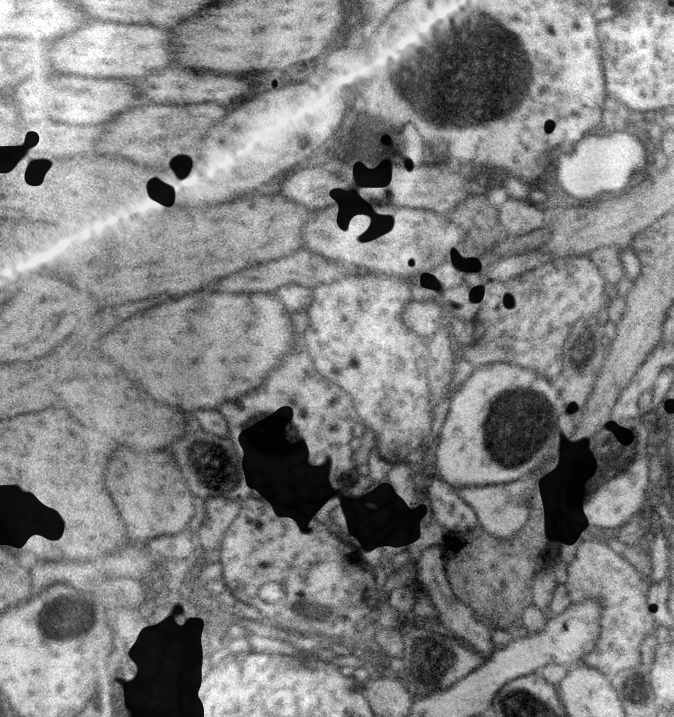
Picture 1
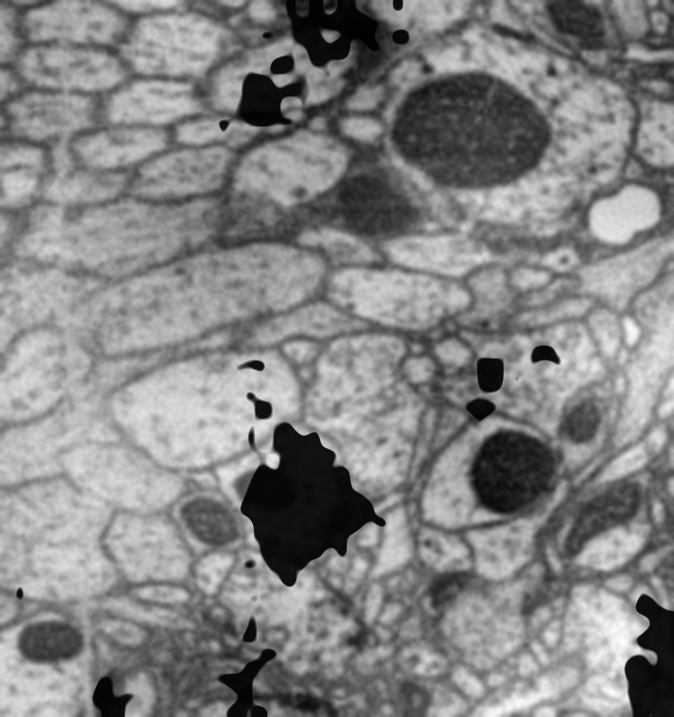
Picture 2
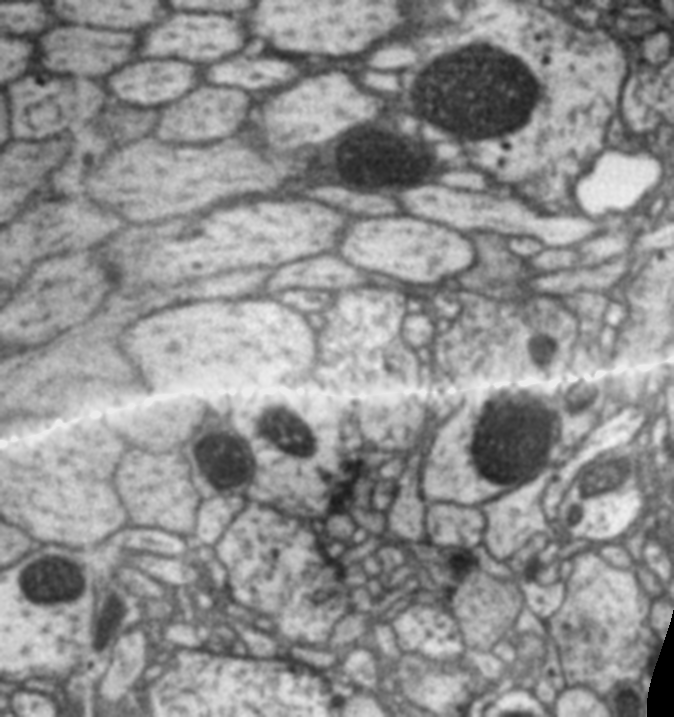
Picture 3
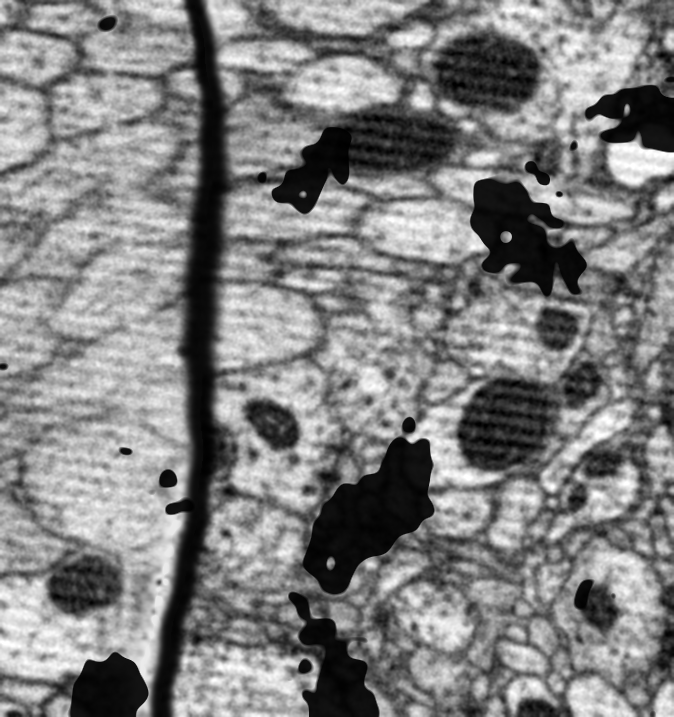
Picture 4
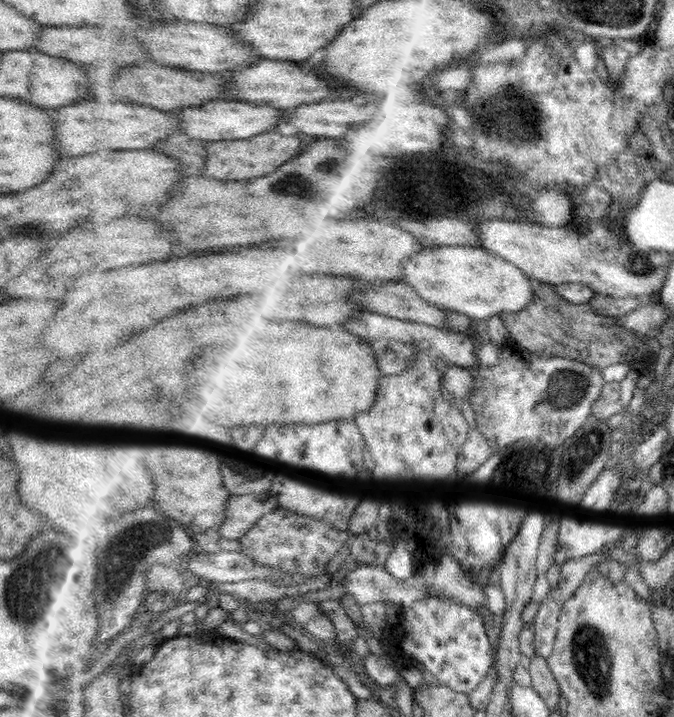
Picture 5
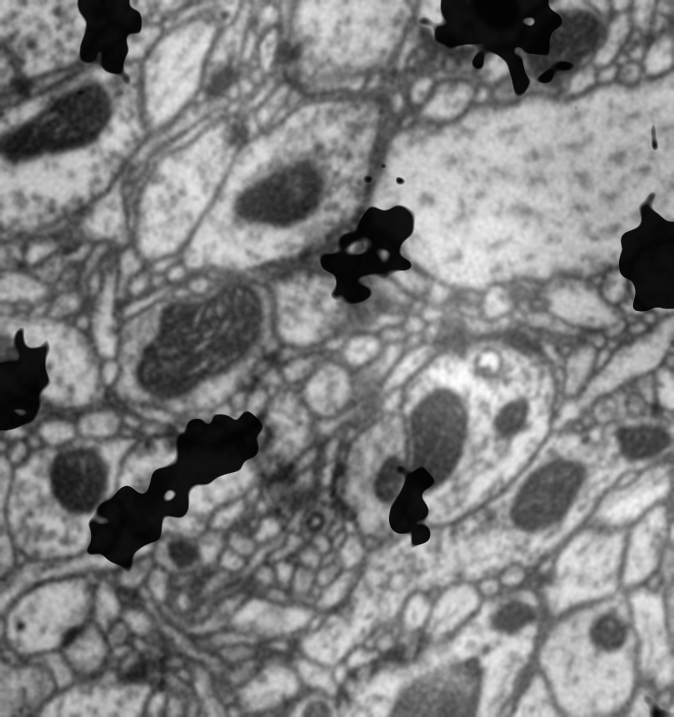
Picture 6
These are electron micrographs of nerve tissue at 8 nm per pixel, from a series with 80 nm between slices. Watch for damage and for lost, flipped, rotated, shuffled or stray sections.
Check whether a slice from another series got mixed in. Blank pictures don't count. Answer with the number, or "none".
6

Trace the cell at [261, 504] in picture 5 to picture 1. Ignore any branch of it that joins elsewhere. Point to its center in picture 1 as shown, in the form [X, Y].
[221, 513]

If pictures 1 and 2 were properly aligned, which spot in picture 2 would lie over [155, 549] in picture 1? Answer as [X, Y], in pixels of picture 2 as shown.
[148, 593]

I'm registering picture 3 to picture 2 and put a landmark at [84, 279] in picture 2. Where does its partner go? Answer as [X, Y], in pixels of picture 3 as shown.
[99, 218]

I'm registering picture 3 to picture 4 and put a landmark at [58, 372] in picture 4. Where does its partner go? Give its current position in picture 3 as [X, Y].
[13, 371]

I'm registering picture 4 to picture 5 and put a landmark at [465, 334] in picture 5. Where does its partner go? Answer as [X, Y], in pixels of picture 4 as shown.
[442, 280]

